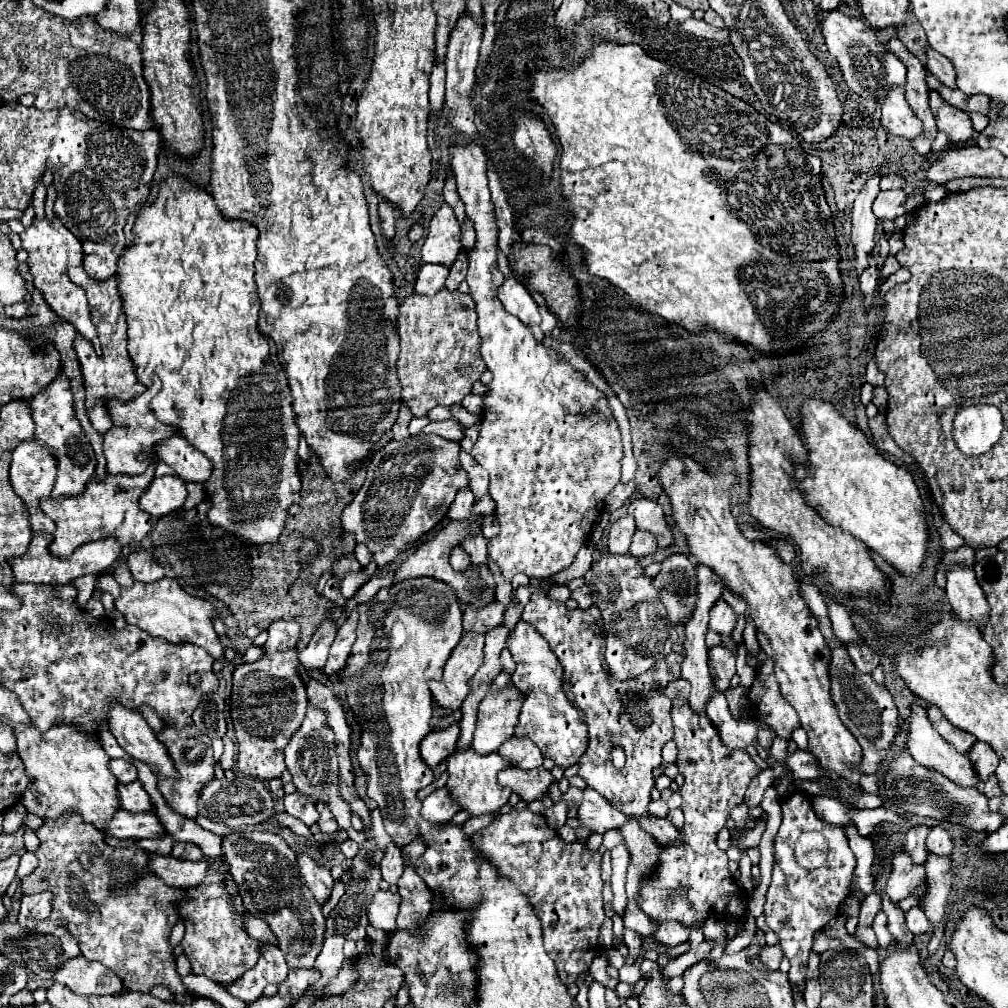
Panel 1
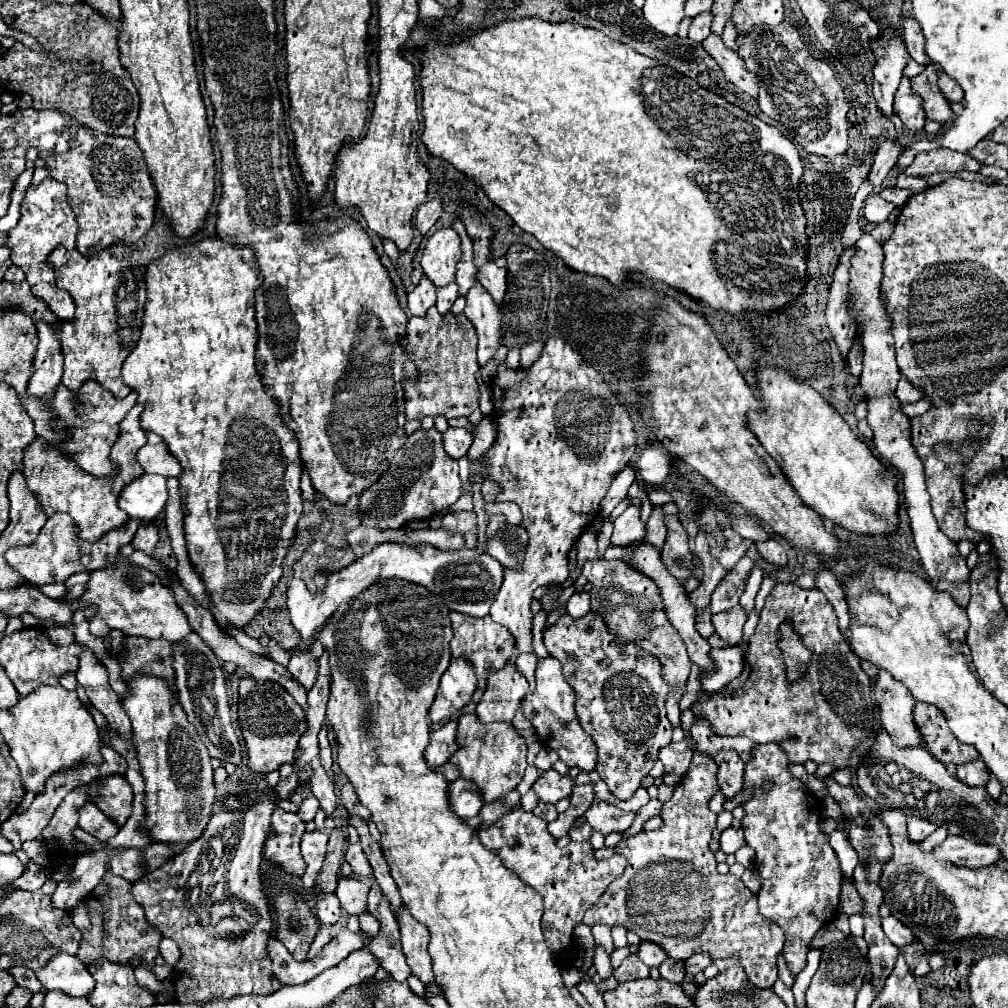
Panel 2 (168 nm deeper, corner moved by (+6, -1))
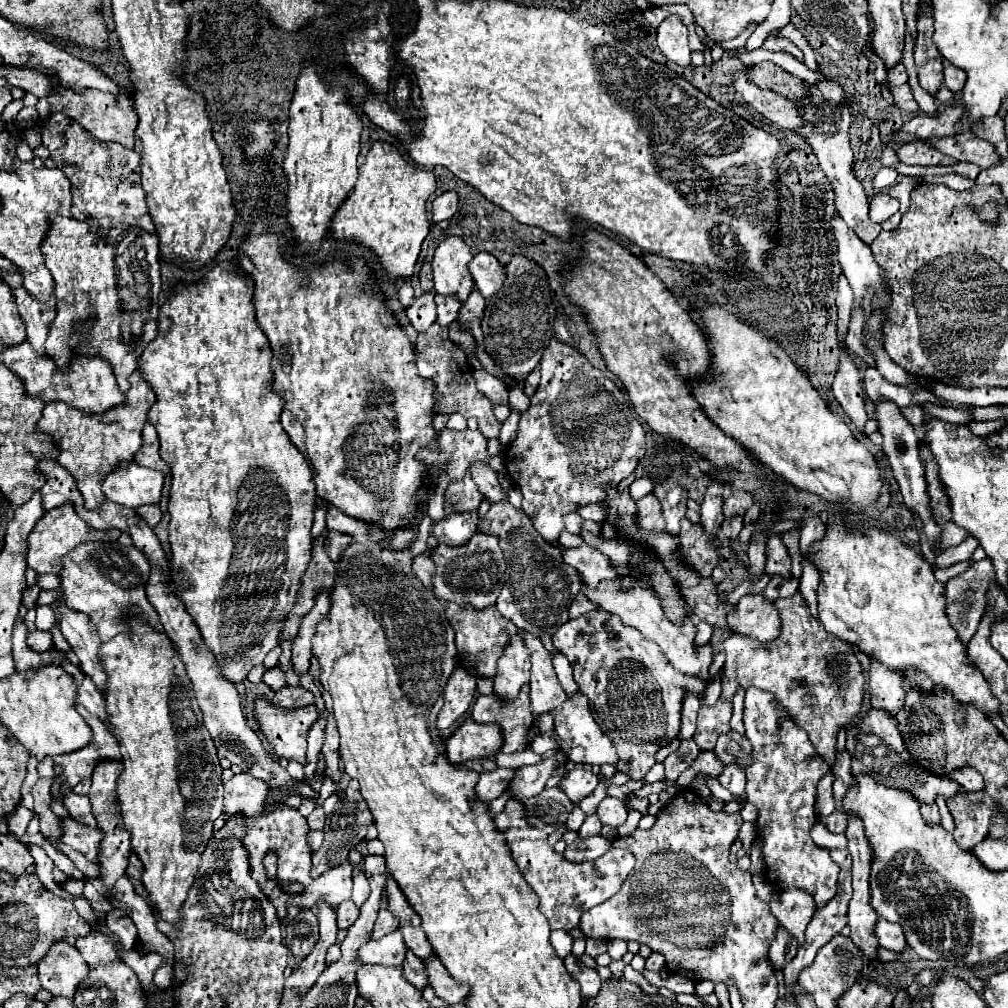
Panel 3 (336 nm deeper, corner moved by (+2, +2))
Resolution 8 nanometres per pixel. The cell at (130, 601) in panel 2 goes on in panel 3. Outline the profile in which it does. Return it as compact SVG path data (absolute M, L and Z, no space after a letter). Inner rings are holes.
M117 541L79 543L77 551L63 559L63 571L59 573L67 607L73 607L73 611L79 613L87 613L87 617L95 623L97 635L103 643L113 639L117 633L127 631L125 619L129 617L131 607L139 607L153 627L159 623L159 617L145 595L147 577L147 557L137 547L125 547Z

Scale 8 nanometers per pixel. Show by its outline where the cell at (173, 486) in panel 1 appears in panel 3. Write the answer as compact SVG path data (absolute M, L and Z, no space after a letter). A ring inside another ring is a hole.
M135 461L119 463L119 467L103 481L105 499L131 509L145 503L157 503L161 499L161 489L163 473L139 467Z

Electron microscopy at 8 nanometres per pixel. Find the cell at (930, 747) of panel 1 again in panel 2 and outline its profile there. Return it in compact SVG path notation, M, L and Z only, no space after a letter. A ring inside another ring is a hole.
M885 670L879 672L875 682L875 702L881 708L881 724L897 746L923 746L923 736L913 718L915 698L911 698L907 686L895 682Z

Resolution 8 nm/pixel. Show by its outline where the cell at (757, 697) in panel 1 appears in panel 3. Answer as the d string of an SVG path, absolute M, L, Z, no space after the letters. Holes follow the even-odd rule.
M795 593L793 597L787 597L787 599L777 599L775 607L777 607L777 611L781 615L783 629L781 629L781 635L773 643L761 645L755 639L739 635L739 633L731 633L729 639L723 643L725 653L727 653L727 659L725 659L725 665L723 665L723 693L721 693L715 707L701 707L699 709L697 731L695 731L693 741L701 747L701 751L713 751L717 737L731 731L731 727L729 727L731 697L735 695L737 687L739 685L741 687L761 687L761 689L771 691L775 695L777 703L789 711L793 721L809 733L809 739L811 739L813 747L817 749L817 753L829 765L833 765L835 763L835 753L837 753L835 751L837 737L829 739L829 725L845 725L847 719L839 717L839 715L857 715L859 713L861 701L863 701L863 695L865 695L863 669L861 669L851 645L841 641L841 639L835 639L831 633L825 631L825 627L817 619L811 617L809 607L807 607L801 593Z

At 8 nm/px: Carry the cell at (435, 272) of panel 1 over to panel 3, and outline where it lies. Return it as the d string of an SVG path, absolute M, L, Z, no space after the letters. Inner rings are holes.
M423 293L413 301L413 305L407 309L407 317L411 325L417 329L417 333L423 333L429 329L429 325L435 323L435 301L433 293Z

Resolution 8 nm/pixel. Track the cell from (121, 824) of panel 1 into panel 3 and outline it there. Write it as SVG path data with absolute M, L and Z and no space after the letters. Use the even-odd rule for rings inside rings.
M63 785L63 787L59 789L59 793L61 793L61 797L63 797L63 805L67 807L69 815L71 815L75 821L79 821L79 823L83 823L83 825L89 825L89 827L97 827L97 821L95 821L95 817L93 817L93 813L91 813L91 803L89 803L87 797L75 795L75 793L69 789L69 785Z

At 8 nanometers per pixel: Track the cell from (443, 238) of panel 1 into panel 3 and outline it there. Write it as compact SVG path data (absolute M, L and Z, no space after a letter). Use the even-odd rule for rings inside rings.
M461 237L445 239L433 257L433 283L435 293L439 295L455 295L461 303L473 291L473 279L467 269L471 261L471 249L465 245Z

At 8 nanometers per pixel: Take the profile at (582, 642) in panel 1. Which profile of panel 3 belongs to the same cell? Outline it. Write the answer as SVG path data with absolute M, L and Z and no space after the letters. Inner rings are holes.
M595 609L579 619L571 619L559 627L553 635L553 645L569 659L573 665L575 681L581 693L589 699L589 707L593 711L593 719L607 733L607 737L615 743L619 763L617 769L629 773L631 779L643 779L645 773L655 765L653 755L669 745L679 735L679 719L681 719L681 703L683 695L693 693L699 695L705 683L697 677L687 677L677 673L671 663L667 663L665 655L655 647L655 643L645 641L637 629L631 629L621 623L617 615L611 615L603 609Z

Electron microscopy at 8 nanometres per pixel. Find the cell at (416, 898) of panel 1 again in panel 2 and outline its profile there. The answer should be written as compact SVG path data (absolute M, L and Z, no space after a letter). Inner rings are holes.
M405 908L399 910L399 914L393 914L399 930L401 930L401 942L403 942L403 952L407 958L407 964L415 976L421 978L423 984L433 980L433 970L431 970L431 956L427 952L429 946L429 930L411 918L411 912Z

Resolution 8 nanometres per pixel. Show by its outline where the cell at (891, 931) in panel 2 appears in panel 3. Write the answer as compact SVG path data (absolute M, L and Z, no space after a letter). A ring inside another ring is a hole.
M883 917L877 919L873 935L877 937L879 947L885 947L885 949L891 949L891 951L897 951L897 953L905 951L905 947L907 947L903 931L899 929L899 923L889 923Z

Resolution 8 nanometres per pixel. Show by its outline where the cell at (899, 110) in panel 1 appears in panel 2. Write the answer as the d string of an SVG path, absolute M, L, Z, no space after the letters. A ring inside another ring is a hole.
M881 28L881 38L873 46L877 66L873 68L873 98L885 118L895 116L893 96L899 88L903 68L907 66L907 50L899 36L893 36L889 28Z

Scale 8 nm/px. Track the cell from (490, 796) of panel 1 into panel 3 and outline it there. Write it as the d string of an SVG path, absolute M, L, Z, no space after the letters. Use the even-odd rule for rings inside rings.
M523 685L515 701L503 701L495 695L481 695L471 711L477 723L499 723L503 729L505 745L503 753L515 753L525 749L525 737L533 725L529 707L529 685Z

